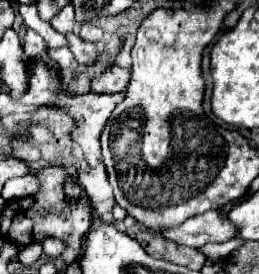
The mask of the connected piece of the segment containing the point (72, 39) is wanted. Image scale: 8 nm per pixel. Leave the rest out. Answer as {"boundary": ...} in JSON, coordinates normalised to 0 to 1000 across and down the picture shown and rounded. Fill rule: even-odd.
{"boundary":[[[251,124],[251,139],[259,139],[259,168],[274,175],[274,190],[305,234],[328,234],[328,241],[367,234],[375,182],[367,182],[359,153],[320,153],[297,124]]]}

